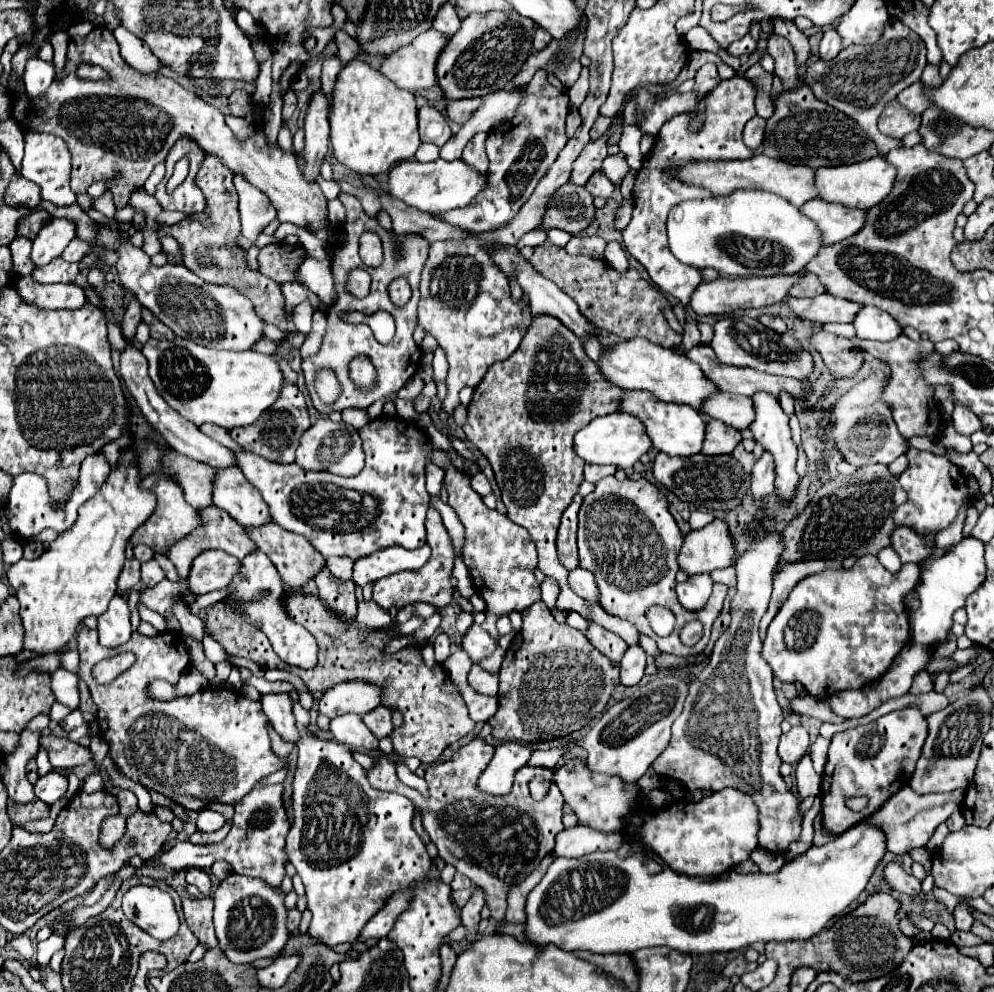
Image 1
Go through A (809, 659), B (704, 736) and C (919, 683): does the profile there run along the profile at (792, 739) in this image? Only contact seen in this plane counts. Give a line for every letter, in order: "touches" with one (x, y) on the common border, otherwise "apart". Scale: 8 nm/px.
A: apart
B: touches (777, 749)
C: apart

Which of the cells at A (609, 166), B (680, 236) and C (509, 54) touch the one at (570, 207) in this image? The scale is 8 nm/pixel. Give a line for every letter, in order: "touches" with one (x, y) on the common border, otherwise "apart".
A: apart
B: apart
C: apart

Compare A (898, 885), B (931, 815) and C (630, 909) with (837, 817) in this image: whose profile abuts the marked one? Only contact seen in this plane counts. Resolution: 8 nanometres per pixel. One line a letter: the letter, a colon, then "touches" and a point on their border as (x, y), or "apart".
A: apart
B: touches (885, 801)
C: touches (849, 827)

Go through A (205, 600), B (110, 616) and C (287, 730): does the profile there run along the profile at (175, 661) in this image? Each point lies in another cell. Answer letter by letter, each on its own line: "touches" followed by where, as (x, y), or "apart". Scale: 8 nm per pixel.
A: apart
B: touches (110, 647)
C: touches (264, 713)

